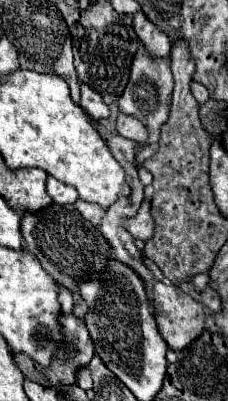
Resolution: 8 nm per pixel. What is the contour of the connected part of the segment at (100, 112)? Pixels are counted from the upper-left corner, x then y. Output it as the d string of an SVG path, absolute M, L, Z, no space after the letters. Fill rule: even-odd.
M81 84L81 106L87 110L87 114L95 120L103 120L109 116L107 104L101 100L101 96L91 90L87 84Z

